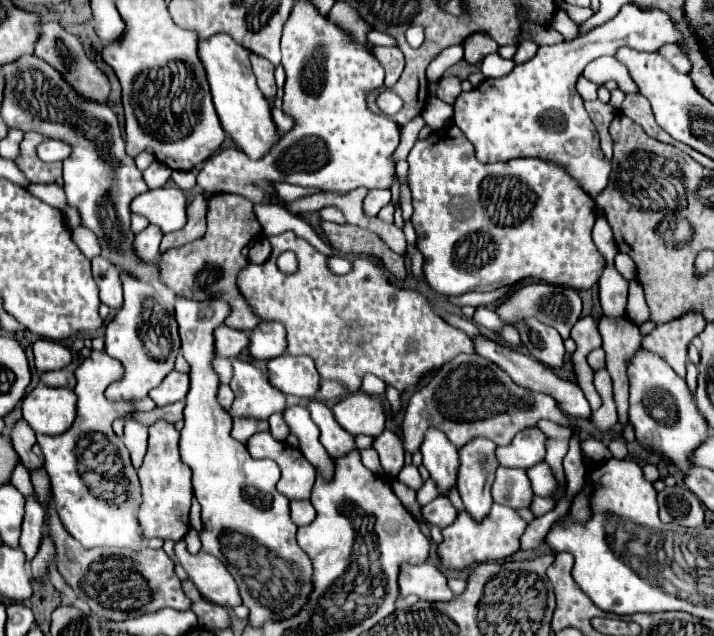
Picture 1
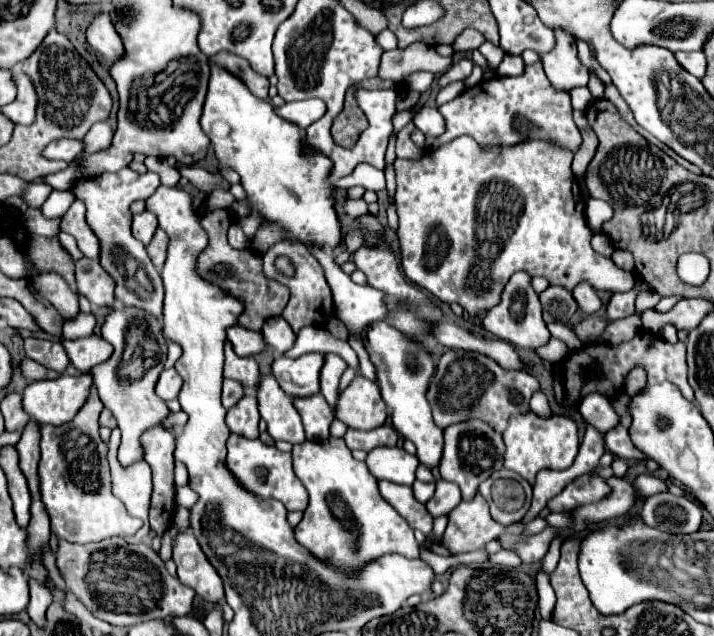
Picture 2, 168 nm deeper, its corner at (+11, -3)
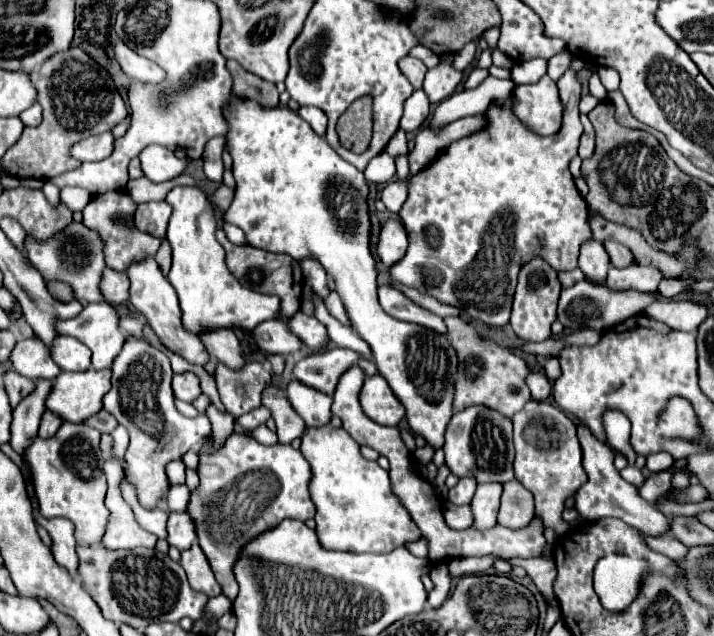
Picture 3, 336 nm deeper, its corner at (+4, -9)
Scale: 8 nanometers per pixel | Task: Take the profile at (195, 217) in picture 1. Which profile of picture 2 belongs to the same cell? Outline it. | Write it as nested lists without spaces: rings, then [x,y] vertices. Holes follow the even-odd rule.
[[[157,230],[151,244],[147,246],[147,252],[149,252],[149,258],[153,260],[155,268],[161,272],[163,270],[163,264],[165,264],[165,256],[167,256],[167,244],[169,244],[169,236],[163,232],[163,230]]]

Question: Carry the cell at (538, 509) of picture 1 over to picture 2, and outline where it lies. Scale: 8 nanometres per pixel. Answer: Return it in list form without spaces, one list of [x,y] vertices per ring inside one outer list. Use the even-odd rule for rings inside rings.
[[[587,472],[577,476],[571,484],[565,486],[561,494],[557,494],[547,506],[551,512],[563,512],[563,510],[575,510],[583,504],[593,504],[609,496],[609,484],[605,478],[601,478],[597,472]]]

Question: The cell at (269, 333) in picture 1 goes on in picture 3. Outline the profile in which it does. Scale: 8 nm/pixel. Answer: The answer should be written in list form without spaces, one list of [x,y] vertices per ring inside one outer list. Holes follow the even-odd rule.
[[[296,312],[290,320],[288,320],[288,330],[310,350],[318,350],[326,340],[326,328],[314,318],[314,316],[306,316],[302,312]]]

